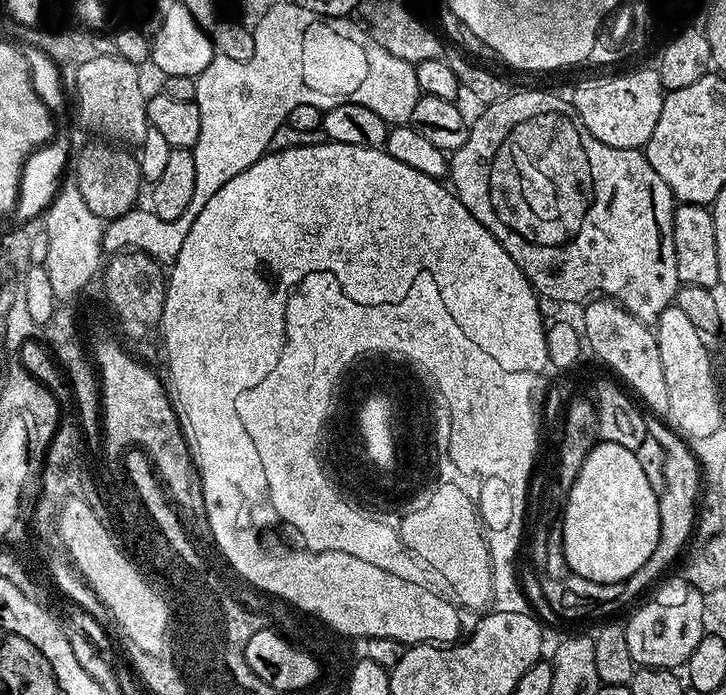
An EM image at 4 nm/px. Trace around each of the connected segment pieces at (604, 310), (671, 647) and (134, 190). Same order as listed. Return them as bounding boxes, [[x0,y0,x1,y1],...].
[[582,298,670,414],[624,578,706,670],[74,142,142,222]]

